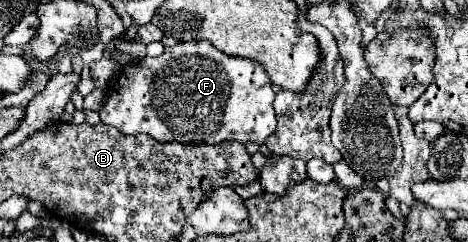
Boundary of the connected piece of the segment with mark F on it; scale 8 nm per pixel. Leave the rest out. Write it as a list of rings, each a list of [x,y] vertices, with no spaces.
[[[179,42],[165,48],[161,56],[143,58],[139,62],[123,66],[119,80],[109,88],[107,100],[99,110],[101,122],[115,126],[123,134],[149,134],[157,142],[183,142],[183,144],[219,144],[225,140],[237,140],[241,144],[263,144],[277,128],[273,112],[275,92],[271,90],[271,78],[263,64],[249,58],[227,56],[211,42]]]

